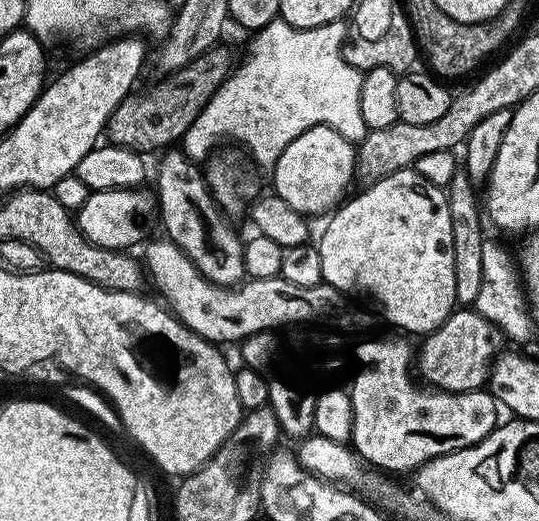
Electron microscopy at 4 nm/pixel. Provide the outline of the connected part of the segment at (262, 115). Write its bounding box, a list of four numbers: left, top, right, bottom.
[180,17,367,169]

